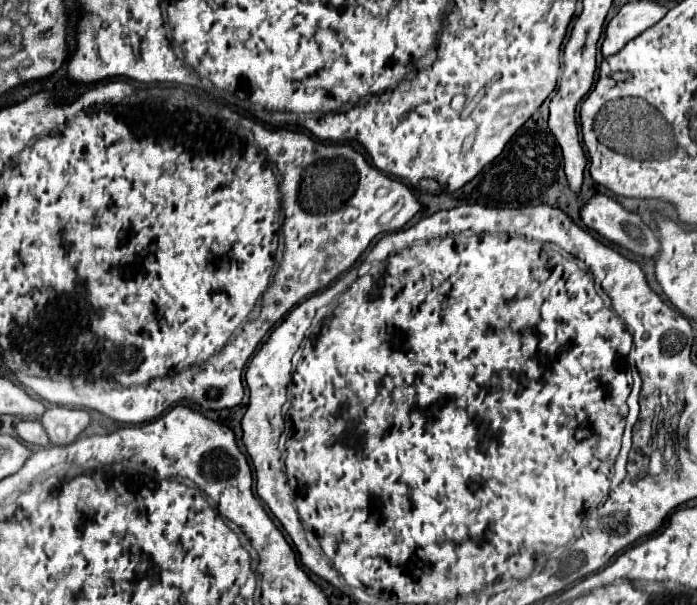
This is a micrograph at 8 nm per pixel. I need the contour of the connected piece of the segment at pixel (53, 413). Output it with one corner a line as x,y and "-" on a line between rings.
54,406
40,418
52,444
72,444
92,422
88,410

